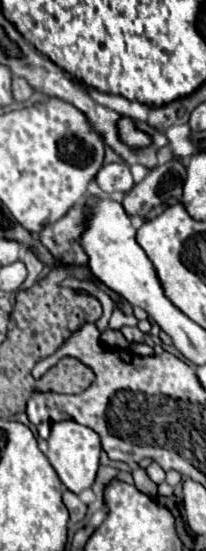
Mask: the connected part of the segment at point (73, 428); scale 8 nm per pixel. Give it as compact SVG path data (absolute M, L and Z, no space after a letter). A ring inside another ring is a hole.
M63 420L51 424L51 436L47 442L49 442L47 458L55 468L55 472L59 474L61 482L75 494L79 494L85 488L91 488L99 470L99 456L101 456L101 444L97 432L77 424L75 420Z

